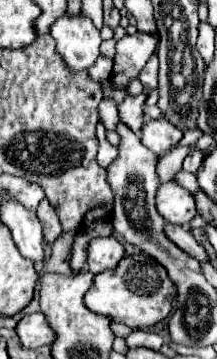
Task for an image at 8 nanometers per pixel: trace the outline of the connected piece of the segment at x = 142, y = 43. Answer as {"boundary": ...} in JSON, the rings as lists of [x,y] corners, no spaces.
{"boundary":[[[145,33],[125,35],[123,39],[119,39],[115,65],[113,65],[113,73],[111,73],[113,87],[127,91],[129,81],[139,77],[141,69],[149,61],[155,47],[157,47],[157,39],[153,35],[145,35]]]}

